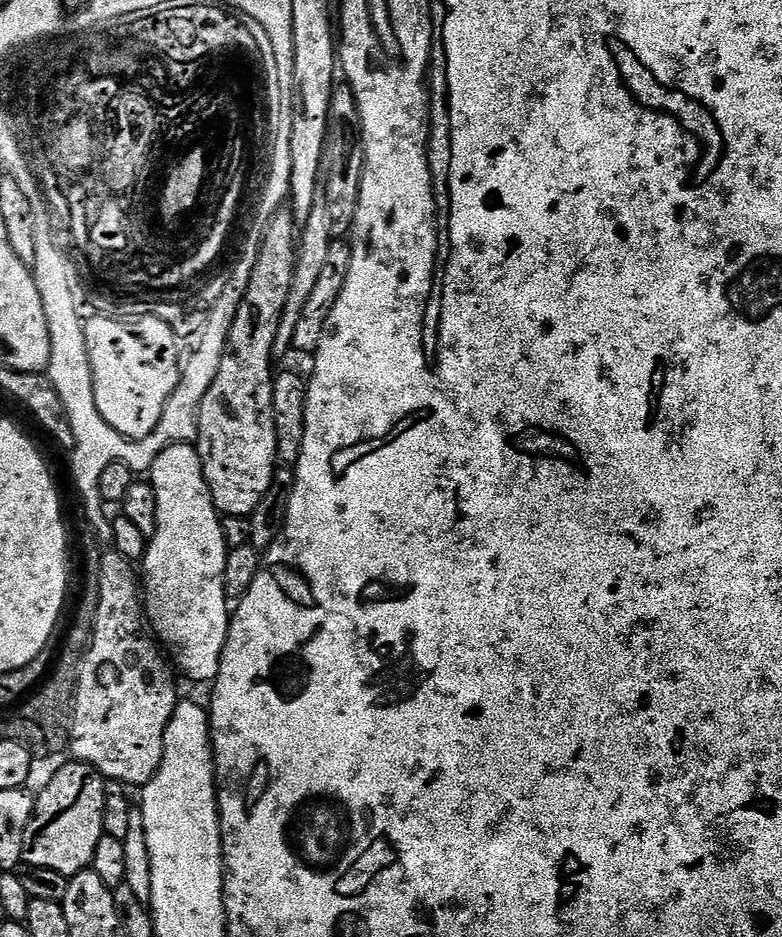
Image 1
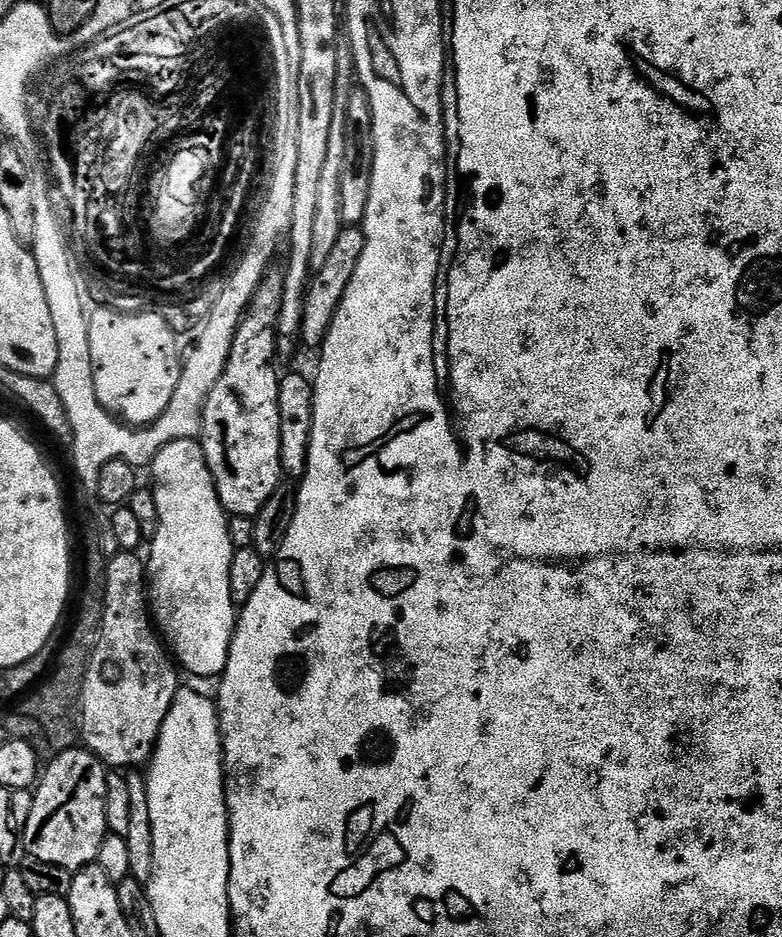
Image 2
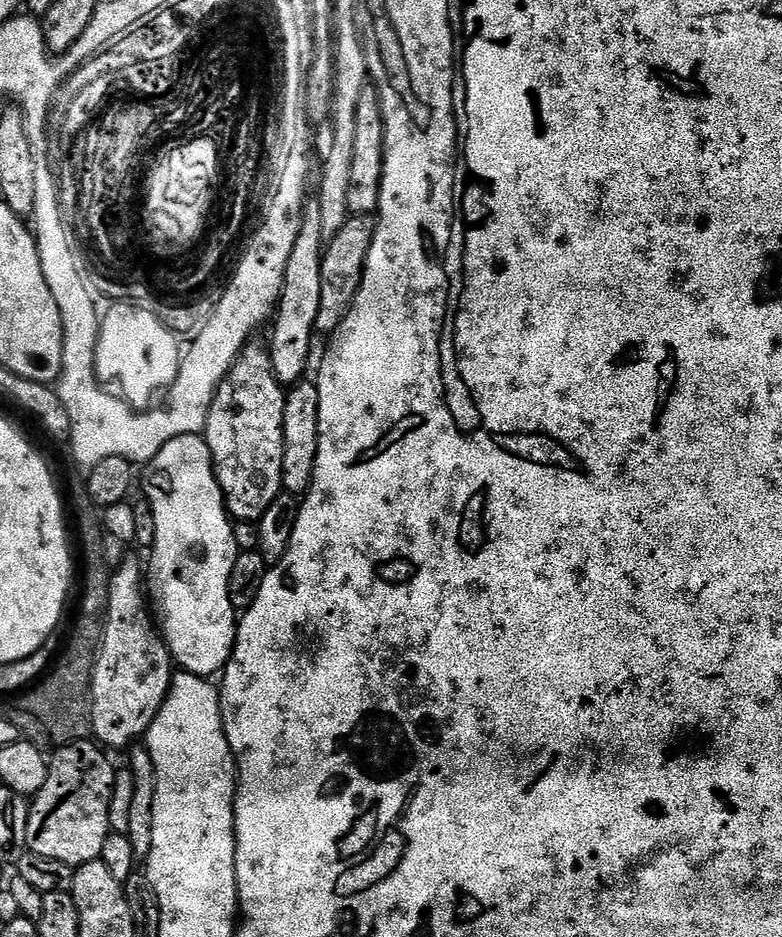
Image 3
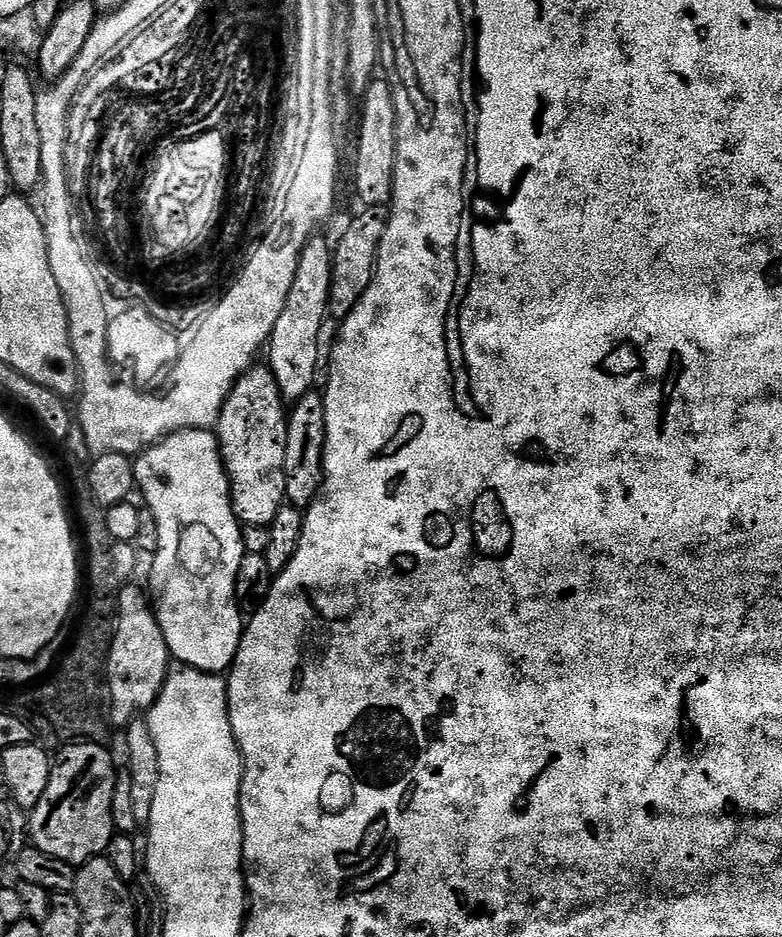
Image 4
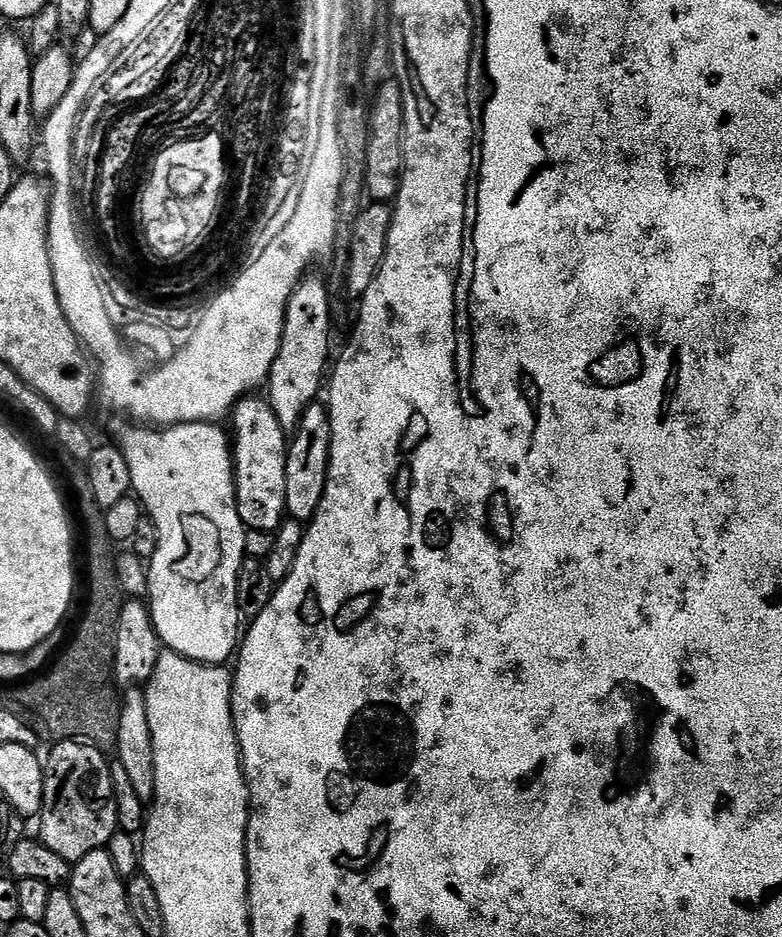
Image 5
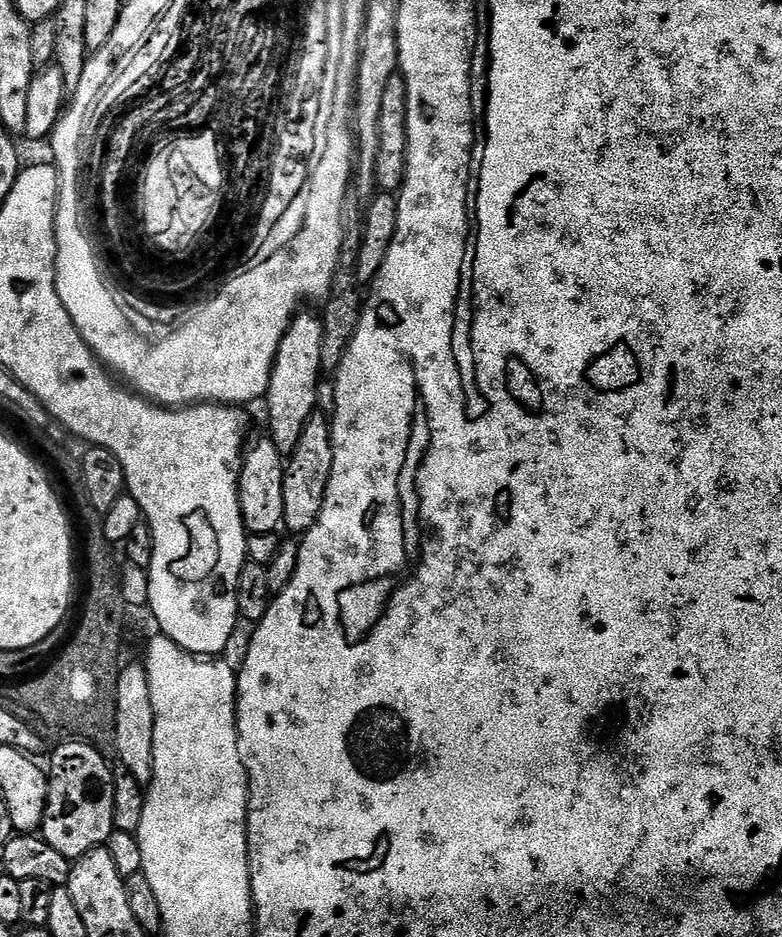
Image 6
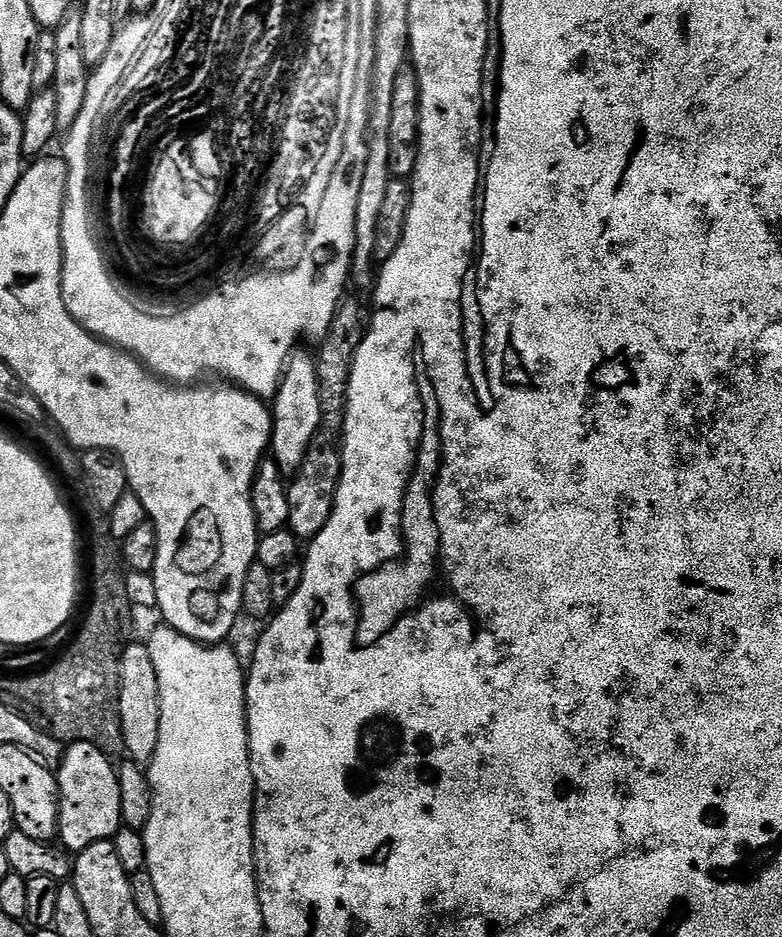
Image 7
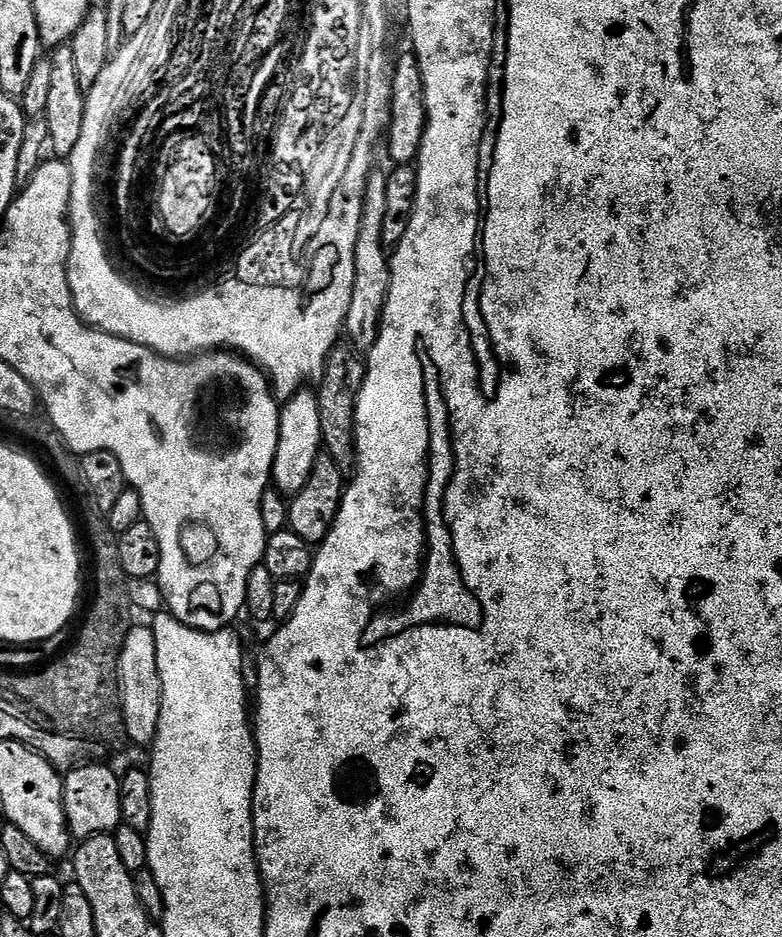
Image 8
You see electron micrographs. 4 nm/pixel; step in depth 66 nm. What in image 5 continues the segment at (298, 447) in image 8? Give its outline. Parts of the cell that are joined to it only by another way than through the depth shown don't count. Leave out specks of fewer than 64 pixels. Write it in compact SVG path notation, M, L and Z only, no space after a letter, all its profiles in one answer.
M305 275L296 285L292 297L288 299L280 344L277 346L276 357L270 366L266 381L268 405L272 407L278 422L286 430L295 430L306 406L317 403L319 396L316 395L319 392L321 395L322 385L326 380L326 369L329 367L328 331L332 328L332 304L328 301L330 293L327 283L321 277L319 280L312 275Z

